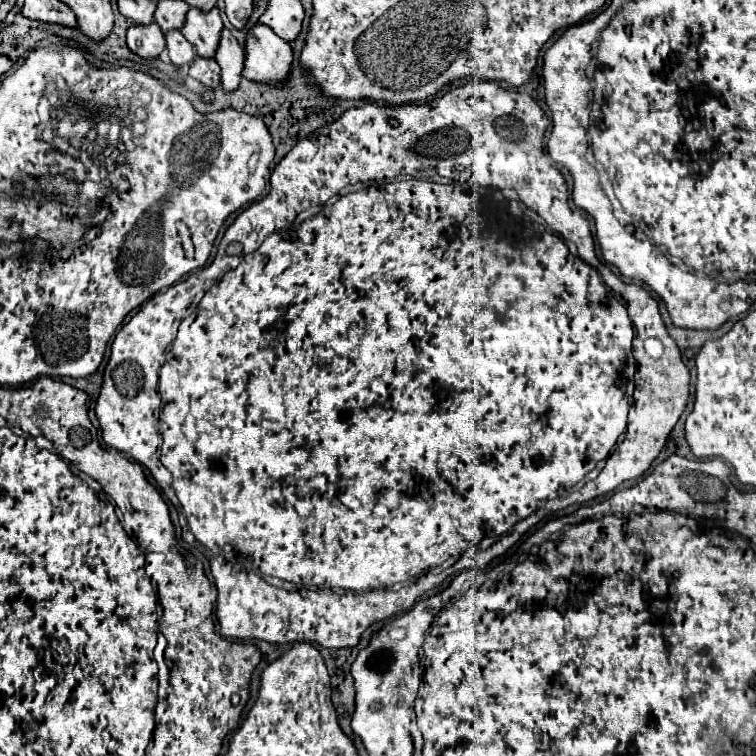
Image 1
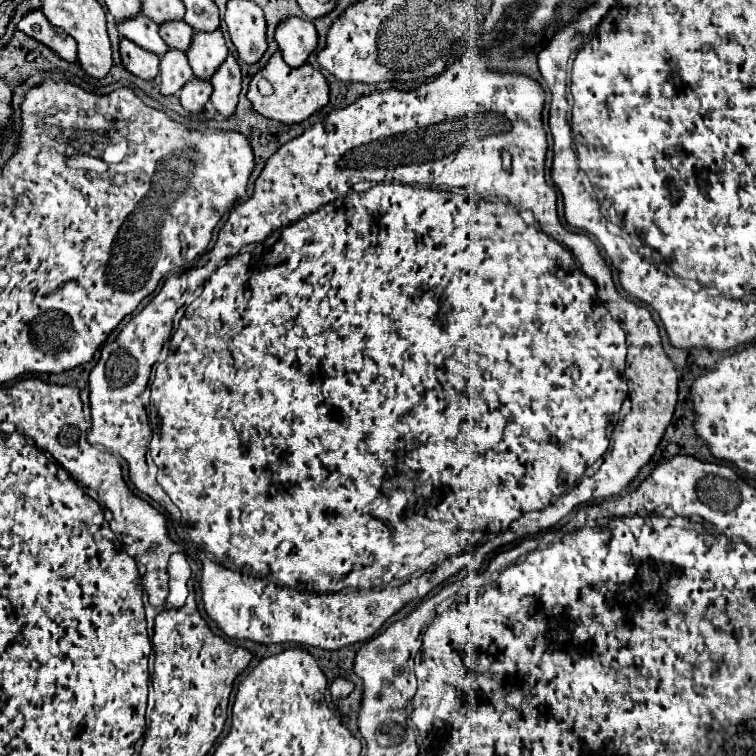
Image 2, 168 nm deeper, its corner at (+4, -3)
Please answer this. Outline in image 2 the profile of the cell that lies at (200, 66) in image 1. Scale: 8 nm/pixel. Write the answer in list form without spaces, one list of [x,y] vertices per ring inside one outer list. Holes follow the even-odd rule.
[[[192,78],[184,86],[184,90],[180,90],[180,104],[190,114],[202,114],[206,102],[210,100],[210,94],[212,94],[212,84],[208,80]]]

